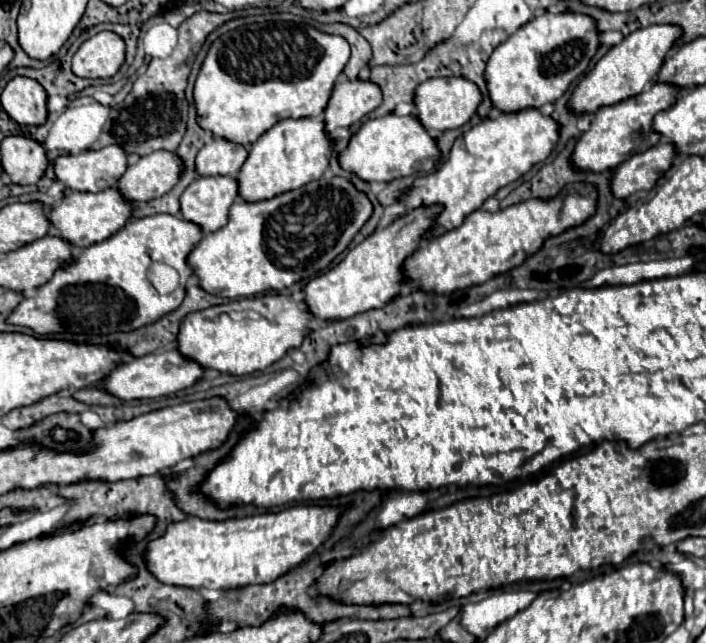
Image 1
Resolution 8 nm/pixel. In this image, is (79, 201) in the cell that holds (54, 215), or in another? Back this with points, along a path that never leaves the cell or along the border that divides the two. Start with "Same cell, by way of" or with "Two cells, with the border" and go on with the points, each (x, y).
Same cell, by way of (66, 209)

